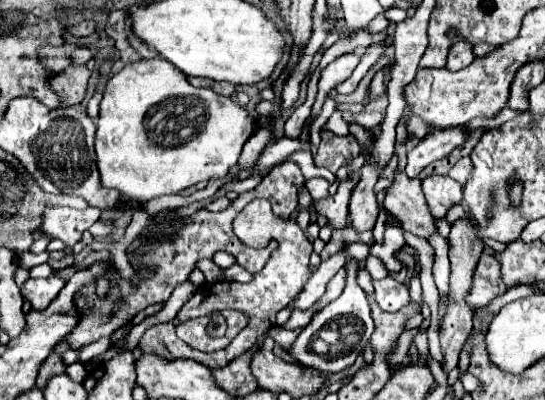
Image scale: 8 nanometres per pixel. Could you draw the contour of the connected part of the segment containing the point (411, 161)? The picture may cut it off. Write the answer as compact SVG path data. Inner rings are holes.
M464 127L444 129L444 131L440 131L440 129L432 131L416 147L410 149L410 153L408 153L408 165L406 165L406 175L410 179L420 177L424 167L428 167L436 159L446 157L452 149L460 147L466 137L468 135L464 131Z

